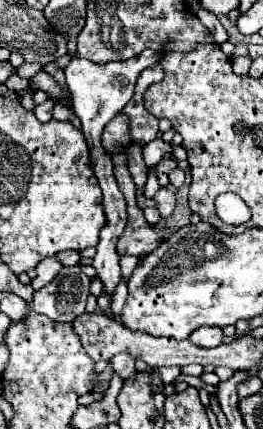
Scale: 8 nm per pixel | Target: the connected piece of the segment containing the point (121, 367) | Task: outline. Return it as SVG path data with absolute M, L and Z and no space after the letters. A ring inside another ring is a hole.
M117 354L113 360L113 370L125 380L125 378L133 378L137 374L137 368L135 368L135 360L129 358L129 354Z

